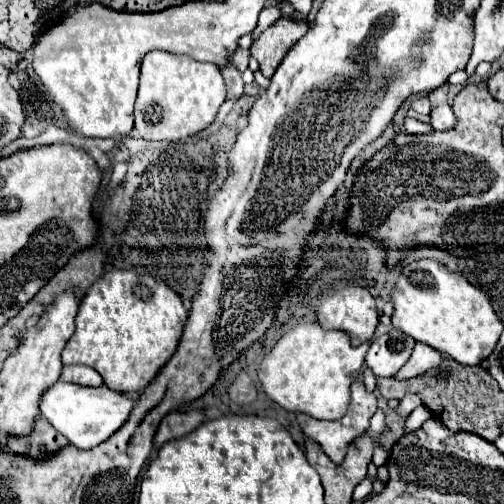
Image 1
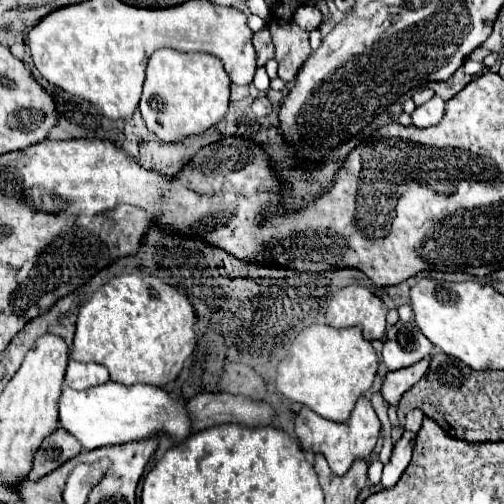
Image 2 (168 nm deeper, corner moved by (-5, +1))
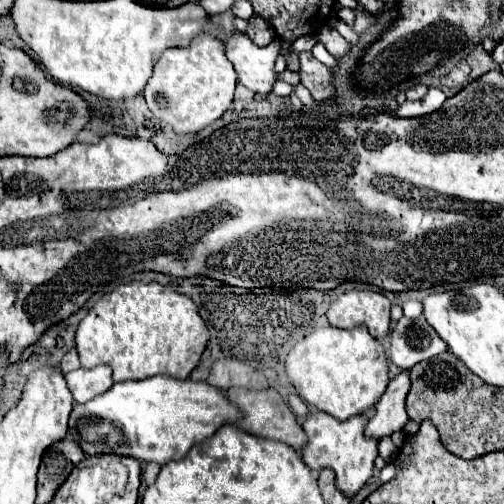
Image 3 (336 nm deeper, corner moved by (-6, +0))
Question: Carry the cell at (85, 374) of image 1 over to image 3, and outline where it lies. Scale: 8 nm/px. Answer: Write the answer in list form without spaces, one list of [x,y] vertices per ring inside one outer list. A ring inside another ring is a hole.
[[[98,365],[94,369],[76,369],[66,373],[68,389],[74,395],[76,403],[86,403],[102,393],[106,393],[114,381],[108,365]]]

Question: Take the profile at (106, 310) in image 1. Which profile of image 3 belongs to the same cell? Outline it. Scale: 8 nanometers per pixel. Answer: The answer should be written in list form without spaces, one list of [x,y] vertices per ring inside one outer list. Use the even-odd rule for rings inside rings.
[[[158,273],[157,281],[151,282],[144,282],[134,276],[115,279],[115,289],[108,290],[78,325],[76,349],[84,369],[92,369],[96,365],[110,365],[114,371],[114,381],[140,381],[154,375],[186,379],[192,373],[192,369],[200,363],[210,333],[206,323],[198,315],[196,303],[190,297],[176,293],[170,285],[162,285],[164,277],[170,276]]]

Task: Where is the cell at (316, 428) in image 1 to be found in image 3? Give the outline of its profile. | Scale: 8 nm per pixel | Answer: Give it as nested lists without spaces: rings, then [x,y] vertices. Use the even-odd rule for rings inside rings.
[[[314,413],[308,415],[308,419],[302,425],[308,435],[308,445],[302,449],[304,465],[312,471],[332,469],[336,473],[336,487],[346,497],[356,495],[364,487],[364,483],[372,477],[374,459],[378,457],[378,449],[376,449],[378,443],[374,439],[364,437],[366,423],[368,419],[364,415],[350,417],[348,421],[338,421],[328,413]]]

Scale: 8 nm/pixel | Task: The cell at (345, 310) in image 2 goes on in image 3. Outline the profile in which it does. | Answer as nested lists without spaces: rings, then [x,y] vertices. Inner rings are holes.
[[[352,289],[330,305],[326,317],[330,325],[340,329],[366,325],[372,337],[382,339],[390,331],[390,301],[376,291]]]

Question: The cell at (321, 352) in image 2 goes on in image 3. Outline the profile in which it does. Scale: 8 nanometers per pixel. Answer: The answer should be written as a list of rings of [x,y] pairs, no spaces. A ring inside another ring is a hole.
[[[330,325],[314,329],[288,353],[286,373],[306,403],[340,421],[374,407],[390,381],[384,347],[368,333],[364,325],[354,329],[336,329]]]

